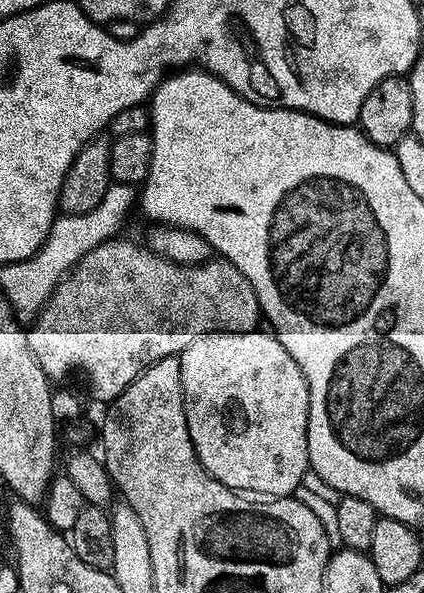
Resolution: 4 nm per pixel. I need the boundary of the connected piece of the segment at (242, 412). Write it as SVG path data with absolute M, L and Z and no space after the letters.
M270 332L206 333L178 354L181 363L183 406L189 435L199 462L225 487L267 499L294 494L309 469L307 420L309 387L301 367Z

